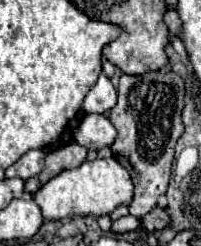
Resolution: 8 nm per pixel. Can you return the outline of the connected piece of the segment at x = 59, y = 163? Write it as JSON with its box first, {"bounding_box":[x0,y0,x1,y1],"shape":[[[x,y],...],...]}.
{"bounding_box":[26,143,86,193],"shape":[[[70,143],[70,145],[64,145],[56,151],[52,151],[48,157],[46,157],[46,165],[38,177],[38,183],[36,183],[36,177],[28,179],[26,181],[26,193],[36,193],[46,181],[50,181],[52,177],[56,177],[58,173],[66,171],[66,169],[76,169],[84,163],[86,159],[86,149],[78,143]]]}

